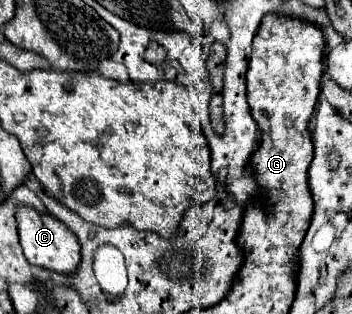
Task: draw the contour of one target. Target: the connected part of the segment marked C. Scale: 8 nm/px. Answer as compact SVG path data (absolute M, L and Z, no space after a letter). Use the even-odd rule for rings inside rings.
M18 207L18 231L20 231L20 245L30 265L38 265L62 275L74 275L82 261L80 243L76 235L56 217L38 213L32 207Z

